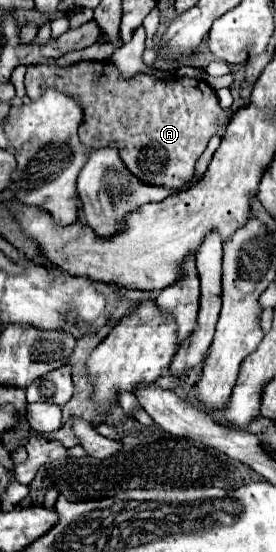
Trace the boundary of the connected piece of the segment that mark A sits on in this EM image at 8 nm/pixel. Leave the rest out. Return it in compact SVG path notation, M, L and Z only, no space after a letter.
M56 61L32 65L24 83L30 99L38 99L46 87L54 87L80 101L84 123L78 133L88 147L116 145L126 167L138 179L172 189L180 189L194 179L194 163L204 145L212 135L224 131L232 115L232 111L220 107L214 89L202 79L156 79L148 73L126 79L110 61L78 61L68 67L60 67Z

